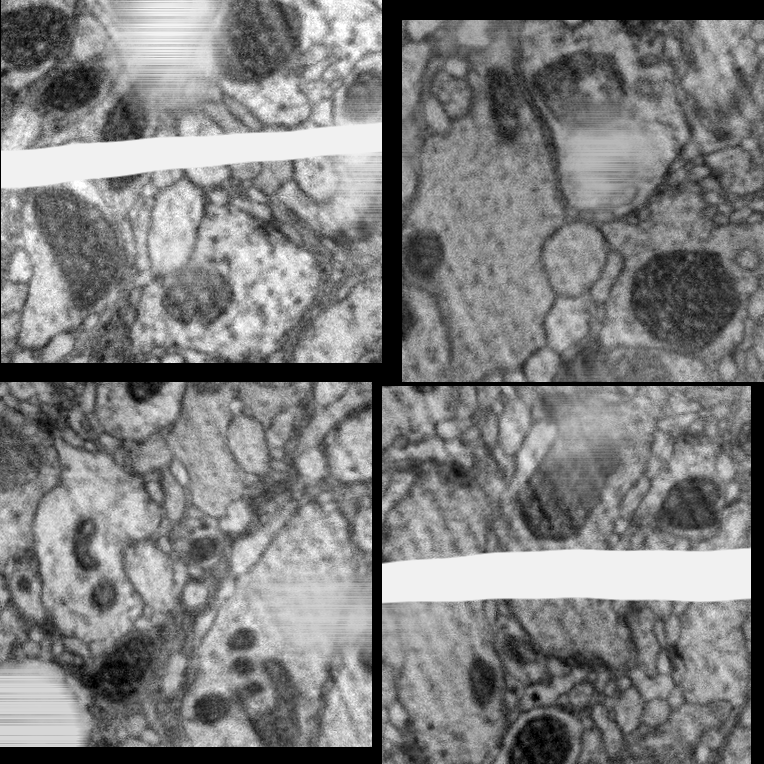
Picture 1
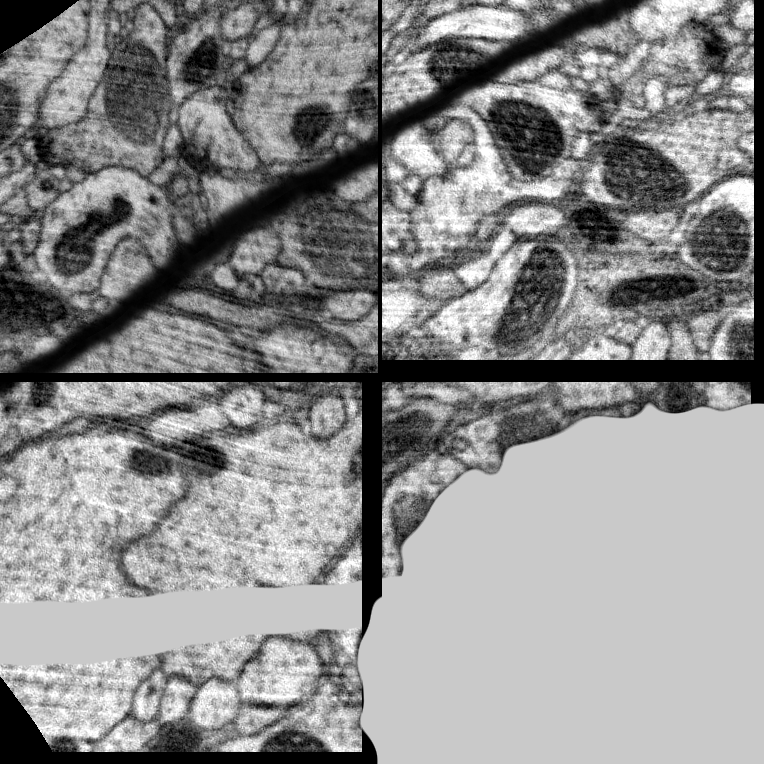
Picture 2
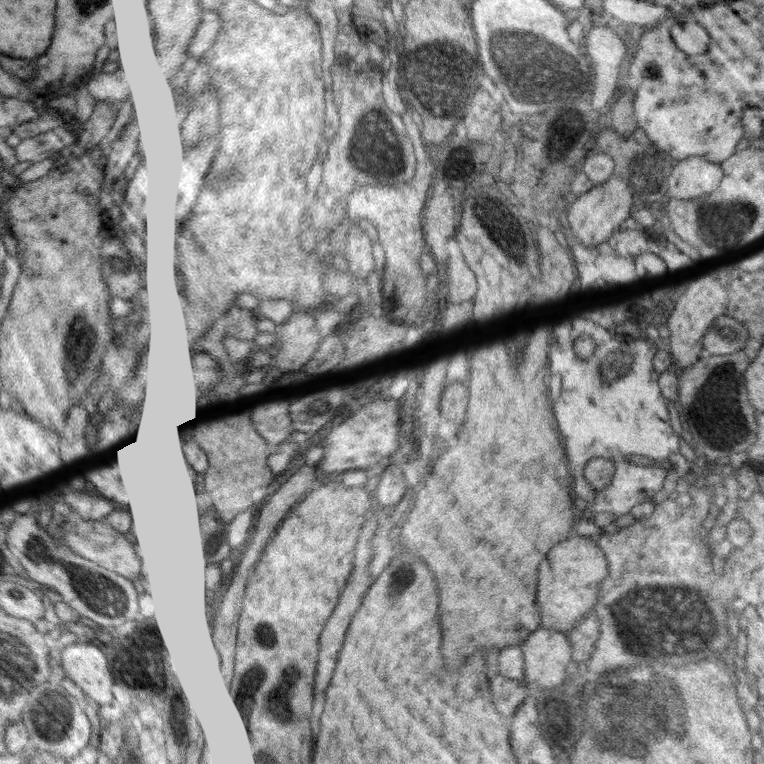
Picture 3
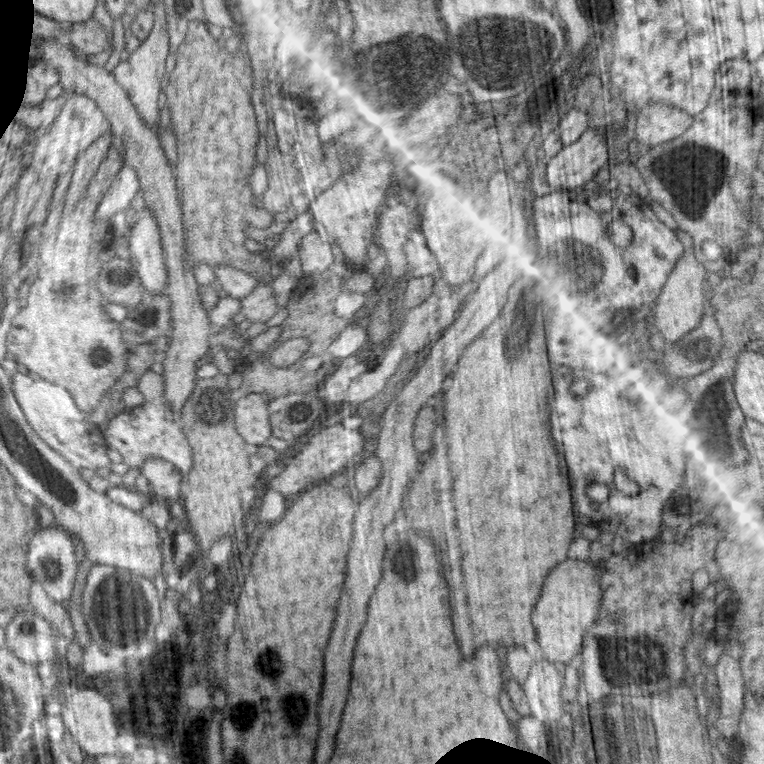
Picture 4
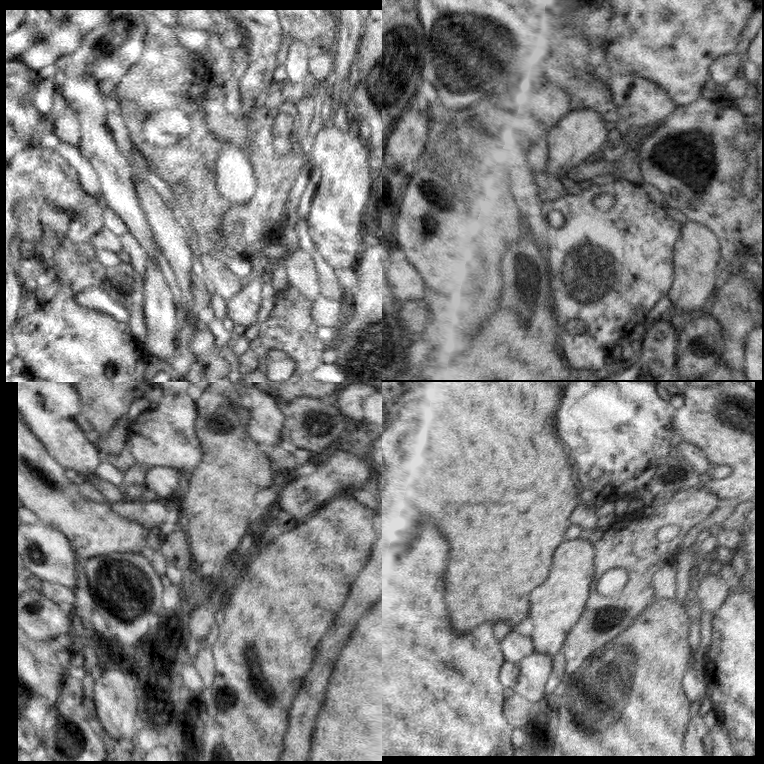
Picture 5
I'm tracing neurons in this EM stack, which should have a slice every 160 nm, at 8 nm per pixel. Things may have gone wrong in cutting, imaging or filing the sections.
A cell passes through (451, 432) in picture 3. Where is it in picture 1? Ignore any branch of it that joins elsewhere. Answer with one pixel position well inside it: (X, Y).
(456, 94)

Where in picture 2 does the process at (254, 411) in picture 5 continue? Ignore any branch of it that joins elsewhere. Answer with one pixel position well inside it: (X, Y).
(261, 246)

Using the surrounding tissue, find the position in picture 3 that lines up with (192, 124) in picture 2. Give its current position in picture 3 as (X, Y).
(13, 475)

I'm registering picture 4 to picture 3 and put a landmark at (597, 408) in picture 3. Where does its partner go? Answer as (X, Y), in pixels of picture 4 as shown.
(597, 441)

